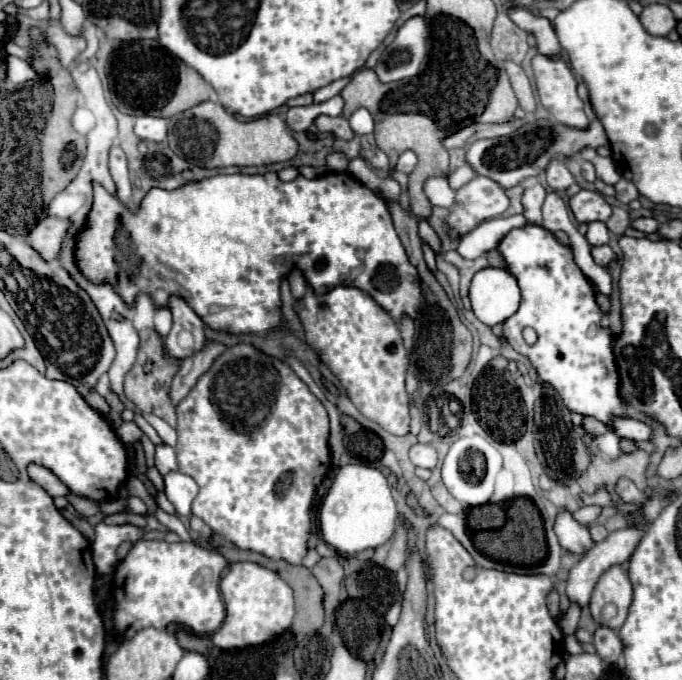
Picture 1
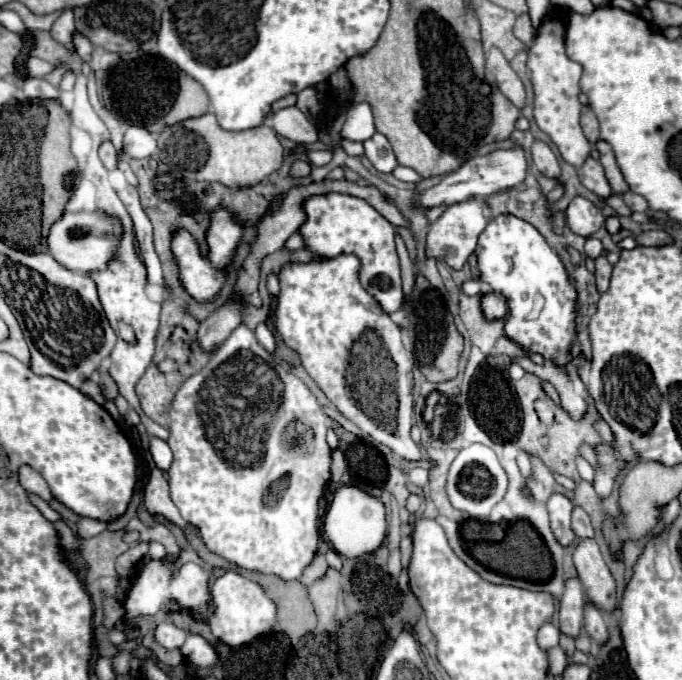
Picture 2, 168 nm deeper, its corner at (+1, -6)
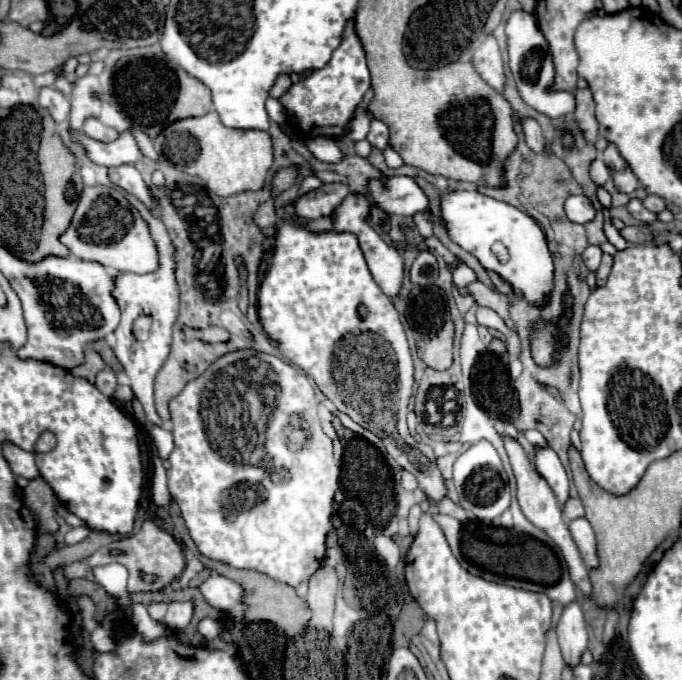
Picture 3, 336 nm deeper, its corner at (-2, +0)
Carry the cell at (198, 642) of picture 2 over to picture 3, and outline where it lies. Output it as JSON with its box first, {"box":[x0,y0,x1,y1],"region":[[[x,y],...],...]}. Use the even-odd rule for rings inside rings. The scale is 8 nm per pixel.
{"box":[197,619,219,641],"region":[[[203,619],[197,627],[197,633],[201,633],[207,641],[213,641],[219,637],[219,623],[213,619]]]}

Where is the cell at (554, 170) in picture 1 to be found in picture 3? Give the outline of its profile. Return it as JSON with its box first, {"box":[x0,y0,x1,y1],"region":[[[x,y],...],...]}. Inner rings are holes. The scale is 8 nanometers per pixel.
{"box":[523,119,547,153],"region":[[[523,119],[523,131],[525,131],[525,141],[533,153],[543,153],[547,143],[543,137],[543,131],[535,119]]]}

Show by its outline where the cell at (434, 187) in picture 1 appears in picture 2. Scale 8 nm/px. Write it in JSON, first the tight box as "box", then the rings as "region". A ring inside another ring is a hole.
{"box":[392,165,422,183],"region":[[[398,165],[398,167],[392,171],[392,175],[394,175],[396,179],[400,179],[400,181],[412,181],[412,183],[420,183],[420,181],[422,181],[422,177],[420,177],[414,169],[404,167],[404,165]]]}

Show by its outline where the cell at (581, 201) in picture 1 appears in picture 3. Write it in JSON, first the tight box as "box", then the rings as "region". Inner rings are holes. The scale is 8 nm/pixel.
{"box":[565,195,595,223],"region":[[[573,195],[565,201],[565,213],[573,223],[589,223],[595,219],[595,209],[589,197],[585,195]]]}

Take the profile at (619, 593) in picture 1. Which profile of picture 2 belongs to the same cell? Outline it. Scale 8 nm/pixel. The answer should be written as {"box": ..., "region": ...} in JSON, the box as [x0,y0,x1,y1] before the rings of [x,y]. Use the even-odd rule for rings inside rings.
{"box":[574,539,618,611],"region":[[[580,539],[576,543],[574,565],[578,569],[578,579],[584,585],[588,601],[604,611],[614,611],[618,605],[614,579],[594,539]]]}

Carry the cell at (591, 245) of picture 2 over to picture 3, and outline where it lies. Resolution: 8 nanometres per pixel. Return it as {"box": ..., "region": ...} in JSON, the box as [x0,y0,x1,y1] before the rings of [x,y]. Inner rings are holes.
{"box":[583,245,603,271],"region":[[[589,245],[585,251],[583,251],[583,263],[585,263],[585,267],[589,269],[589,271],[595,271],[597,267],[599,267],[599,263],[601,263],[601,255],[603,255],[603,251],[597,247],[597,245]]]}

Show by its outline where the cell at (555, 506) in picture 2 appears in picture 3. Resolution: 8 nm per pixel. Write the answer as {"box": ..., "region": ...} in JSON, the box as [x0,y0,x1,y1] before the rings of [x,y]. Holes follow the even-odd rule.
{"box":[535,447,569,507],"region":[[[549,447],[537,451],[535,467],[543,475],[543,479],[547,481],[547,485],[555,493],[555,497],[559,499],[559,505],[563,507],[569,499],[569,479],[567,479],[567,473],[565,473],[559,457],[555,455],[555,451]]]}

